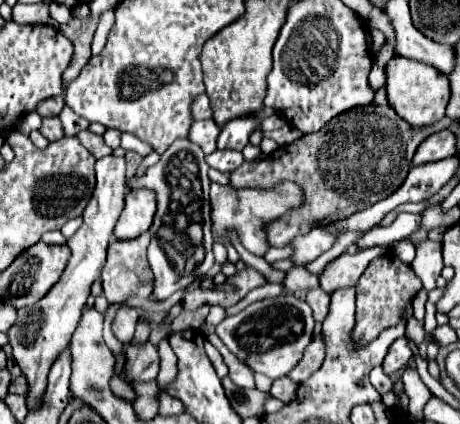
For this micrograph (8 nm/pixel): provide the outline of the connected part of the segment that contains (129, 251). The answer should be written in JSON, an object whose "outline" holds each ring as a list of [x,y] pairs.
{"outline":[[[144,232],[142,236],[138,236],[132,242],[112,242],[108,248],[108,260],[106,266],[102,270],[102,286],[104,286],[104,296],[110,304],[116,302],[124,302],[128,300],[132,294],[138,298],[150,298],[152,290],[154,290],[154,278],[152,278],[152,270],[148,266],[146,260],[146,248],[150,242],[150,234]]]}

